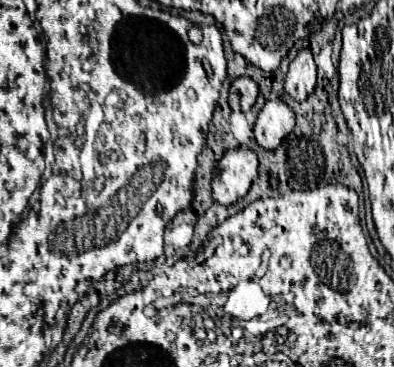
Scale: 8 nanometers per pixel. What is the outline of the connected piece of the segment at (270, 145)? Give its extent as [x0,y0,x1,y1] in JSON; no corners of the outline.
[254,99,296,149]

